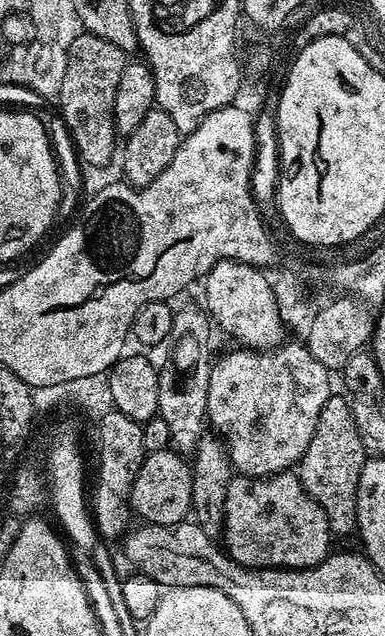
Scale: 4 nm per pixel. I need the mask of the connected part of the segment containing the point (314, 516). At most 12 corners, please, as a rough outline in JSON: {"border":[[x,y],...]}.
{"border":[[298,473],[232,477],[222,541],[248,568],[307,570],[333,535]]}

